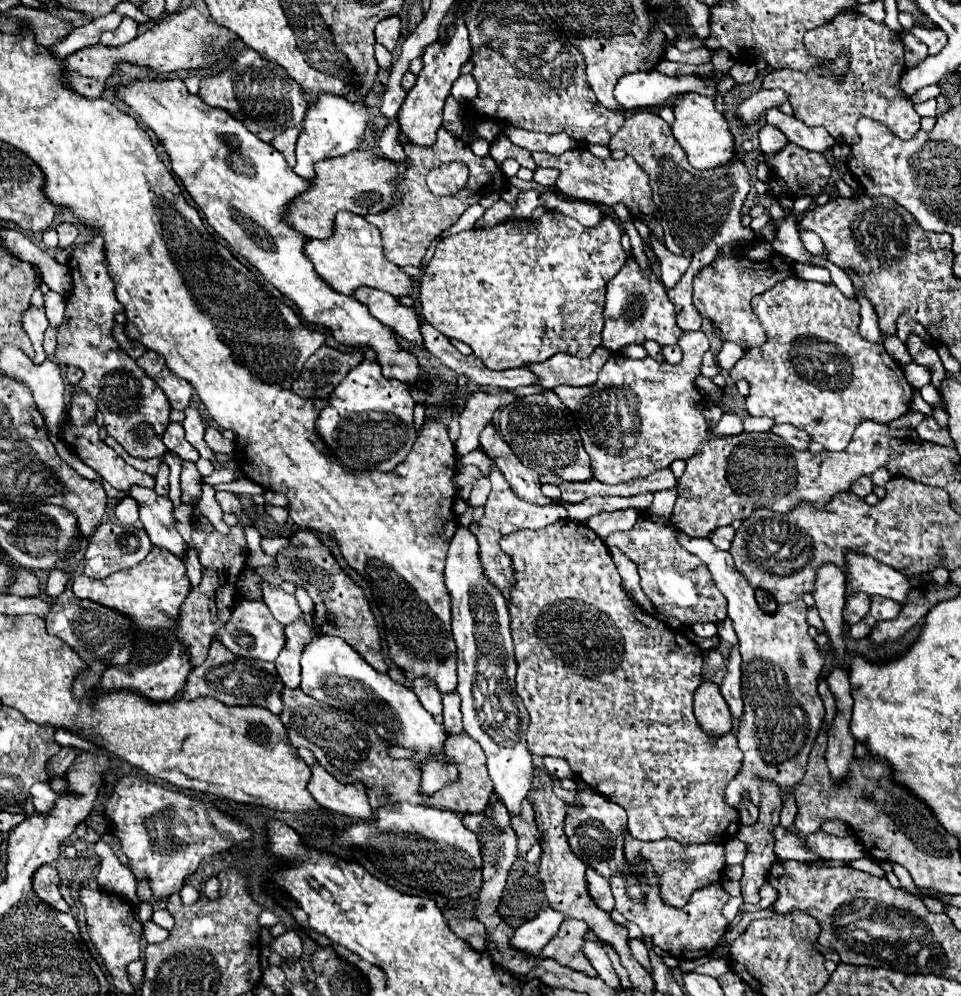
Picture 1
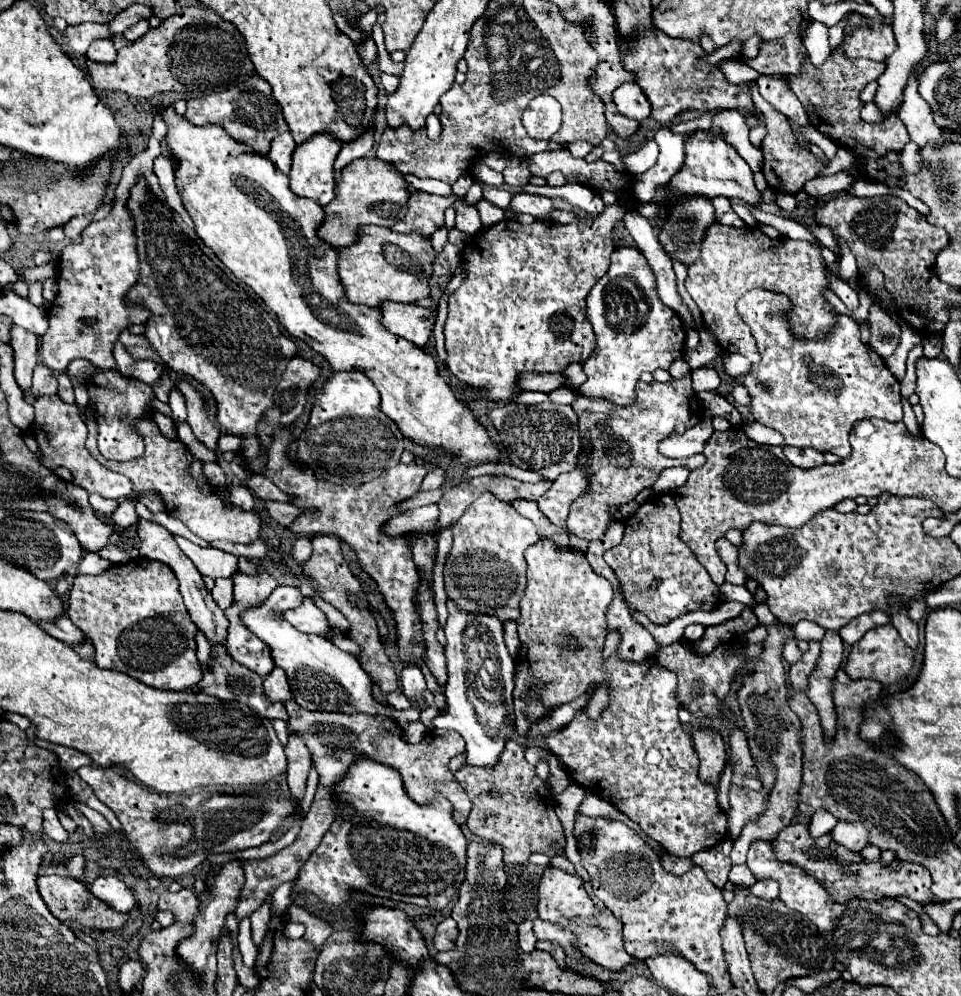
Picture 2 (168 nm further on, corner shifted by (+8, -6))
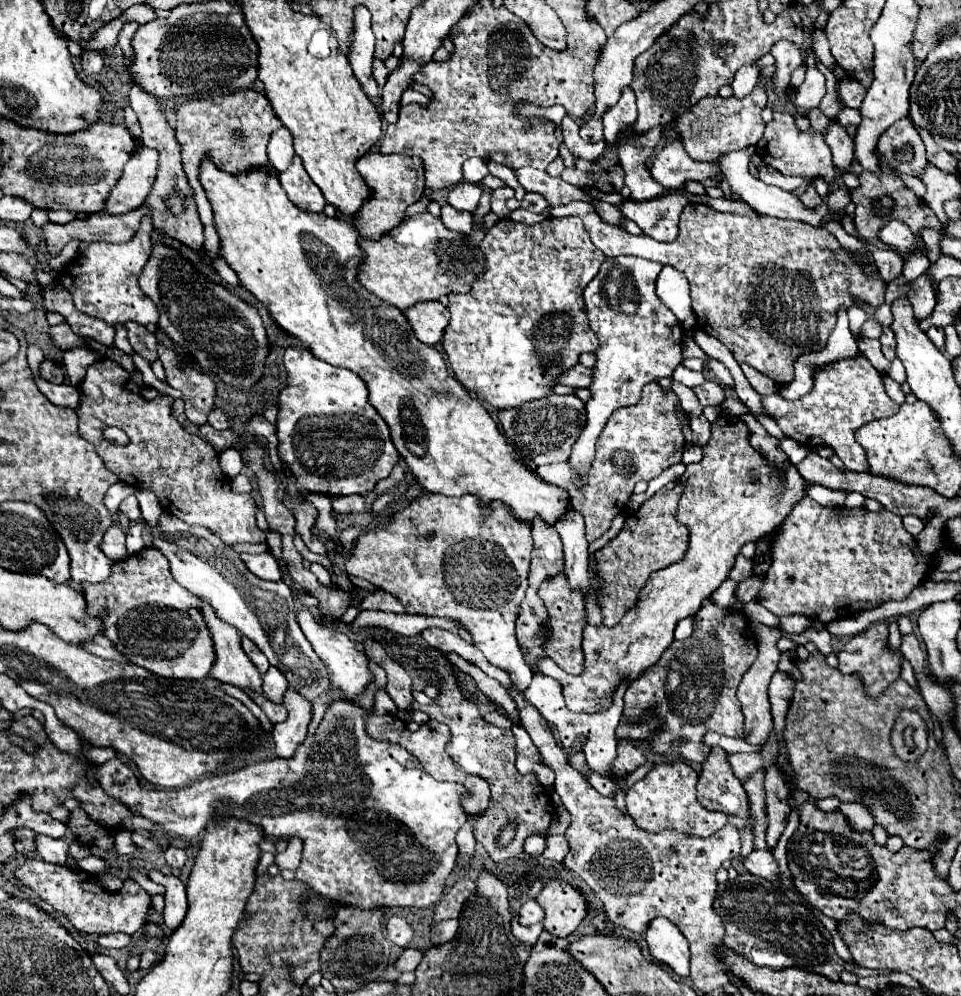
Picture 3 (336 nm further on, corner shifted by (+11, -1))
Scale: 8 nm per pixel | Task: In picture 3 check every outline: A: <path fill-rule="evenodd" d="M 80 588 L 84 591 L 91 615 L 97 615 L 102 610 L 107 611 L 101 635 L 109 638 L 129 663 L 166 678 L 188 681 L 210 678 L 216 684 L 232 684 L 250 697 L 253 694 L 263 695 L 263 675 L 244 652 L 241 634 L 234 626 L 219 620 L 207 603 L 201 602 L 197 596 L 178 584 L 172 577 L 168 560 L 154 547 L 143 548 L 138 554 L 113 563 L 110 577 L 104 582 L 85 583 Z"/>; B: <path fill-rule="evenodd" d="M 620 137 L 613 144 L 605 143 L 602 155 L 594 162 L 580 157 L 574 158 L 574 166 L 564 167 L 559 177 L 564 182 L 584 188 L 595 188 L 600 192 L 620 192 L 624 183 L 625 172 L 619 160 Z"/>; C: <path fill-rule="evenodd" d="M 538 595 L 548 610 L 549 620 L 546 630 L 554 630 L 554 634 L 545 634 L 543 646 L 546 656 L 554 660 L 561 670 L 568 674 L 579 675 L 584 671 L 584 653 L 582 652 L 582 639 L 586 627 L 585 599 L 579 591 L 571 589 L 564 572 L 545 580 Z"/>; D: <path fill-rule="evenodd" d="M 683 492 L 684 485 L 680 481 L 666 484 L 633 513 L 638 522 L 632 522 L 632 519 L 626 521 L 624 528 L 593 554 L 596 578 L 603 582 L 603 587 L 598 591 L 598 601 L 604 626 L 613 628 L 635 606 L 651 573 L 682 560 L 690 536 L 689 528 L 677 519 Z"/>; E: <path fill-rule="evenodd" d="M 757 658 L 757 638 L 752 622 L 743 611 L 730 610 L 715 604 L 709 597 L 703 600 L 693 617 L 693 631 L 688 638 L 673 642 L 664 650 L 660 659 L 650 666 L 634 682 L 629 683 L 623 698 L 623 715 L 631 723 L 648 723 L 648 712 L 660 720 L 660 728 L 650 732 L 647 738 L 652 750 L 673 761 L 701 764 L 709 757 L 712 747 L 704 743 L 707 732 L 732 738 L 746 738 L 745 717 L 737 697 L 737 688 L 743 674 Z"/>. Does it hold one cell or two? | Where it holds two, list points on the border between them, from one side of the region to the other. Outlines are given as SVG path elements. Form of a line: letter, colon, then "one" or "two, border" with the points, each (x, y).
A: two, border (203, 603), (200, 613), (211, 634), (215, 652), (215, 659), (208, 674), (209, 677)
B: one
C: one
D: one
E: one

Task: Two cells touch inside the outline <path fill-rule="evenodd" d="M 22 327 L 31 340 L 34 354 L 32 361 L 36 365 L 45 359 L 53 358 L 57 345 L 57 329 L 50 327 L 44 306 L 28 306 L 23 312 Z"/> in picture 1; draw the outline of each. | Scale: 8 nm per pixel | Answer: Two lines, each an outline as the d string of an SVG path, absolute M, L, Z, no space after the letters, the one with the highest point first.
M28 306L28 309L23 312L22 327L24 333L27 333L29 340L31 340L34 350L32 361L36 365L42 364L45 359L48 359L45 350L43 350L43 335L49 326L44 306Z
M47 327L45 334L43 335L43 350L48 358L53 358L55 355L55 349L57 345L57 329L55 327Z

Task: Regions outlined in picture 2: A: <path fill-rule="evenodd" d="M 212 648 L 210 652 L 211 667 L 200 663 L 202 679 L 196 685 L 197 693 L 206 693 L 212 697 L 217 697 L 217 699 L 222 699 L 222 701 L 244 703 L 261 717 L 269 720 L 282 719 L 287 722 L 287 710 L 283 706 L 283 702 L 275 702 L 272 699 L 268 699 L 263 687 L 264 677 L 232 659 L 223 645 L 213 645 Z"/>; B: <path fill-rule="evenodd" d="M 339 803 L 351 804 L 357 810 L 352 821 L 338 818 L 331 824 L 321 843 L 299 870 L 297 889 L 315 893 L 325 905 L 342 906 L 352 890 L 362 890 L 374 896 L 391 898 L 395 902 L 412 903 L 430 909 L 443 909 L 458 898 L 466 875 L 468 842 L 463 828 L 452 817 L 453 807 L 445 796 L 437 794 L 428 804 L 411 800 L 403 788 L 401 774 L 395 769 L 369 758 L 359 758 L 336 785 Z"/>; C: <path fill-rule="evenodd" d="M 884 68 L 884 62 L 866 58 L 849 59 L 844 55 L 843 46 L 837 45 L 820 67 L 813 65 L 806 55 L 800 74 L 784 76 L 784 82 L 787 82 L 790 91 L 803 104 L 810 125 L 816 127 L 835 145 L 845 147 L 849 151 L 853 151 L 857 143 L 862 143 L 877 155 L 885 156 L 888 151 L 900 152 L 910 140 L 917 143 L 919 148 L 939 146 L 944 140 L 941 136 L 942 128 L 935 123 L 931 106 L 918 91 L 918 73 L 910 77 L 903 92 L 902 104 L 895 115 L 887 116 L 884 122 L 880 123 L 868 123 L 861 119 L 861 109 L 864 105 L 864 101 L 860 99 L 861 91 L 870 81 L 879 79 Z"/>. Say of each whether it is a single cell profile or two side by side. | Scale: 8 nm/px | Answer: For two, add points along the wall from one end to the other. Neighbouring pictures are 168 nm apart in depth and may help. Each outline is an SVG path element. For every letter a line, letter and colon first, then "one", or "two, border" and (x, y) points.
A: one
B: one
C: two, border (895, 115), (902, 122), (910, 139)

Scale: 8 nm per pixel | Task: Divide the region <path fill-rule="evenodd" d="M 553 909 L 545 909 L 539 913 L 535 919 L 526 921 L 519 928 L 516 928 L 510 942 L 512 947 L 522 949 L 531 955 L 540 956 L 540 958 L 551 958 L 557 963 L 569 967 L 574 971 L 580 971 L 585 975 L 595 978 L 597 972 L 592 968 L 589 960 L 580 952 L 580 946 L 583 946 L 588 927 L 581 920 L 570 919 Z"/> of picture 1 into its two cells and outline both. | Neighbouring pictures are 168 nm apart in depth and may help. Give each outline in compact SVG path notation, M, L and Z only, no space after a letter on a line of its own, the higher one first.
M545 909L535 919L526 921L519 928L516 928L510 942L512 947L522 949L531 955L540 956L541 950L551 940L551 937L558 933L562 926L564 913L553 909Z
M566 918L555 936L541 950L540 958L551 958L557 963L595 978L597 972L580 952L588 927L581 920Z

